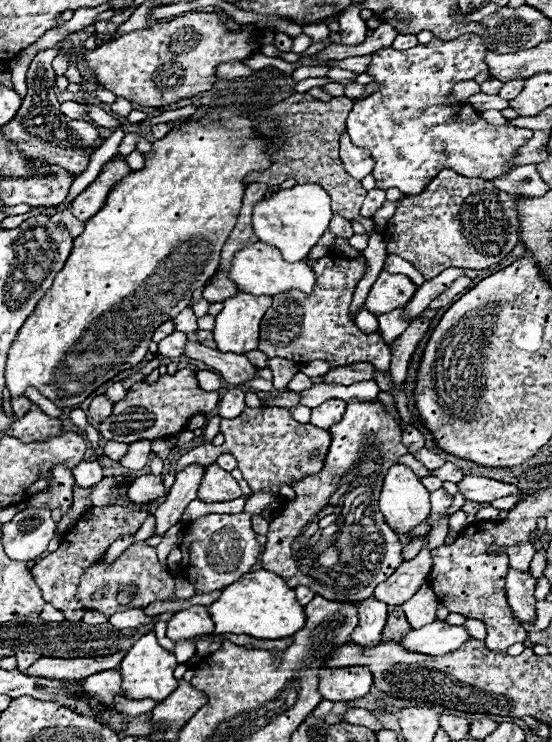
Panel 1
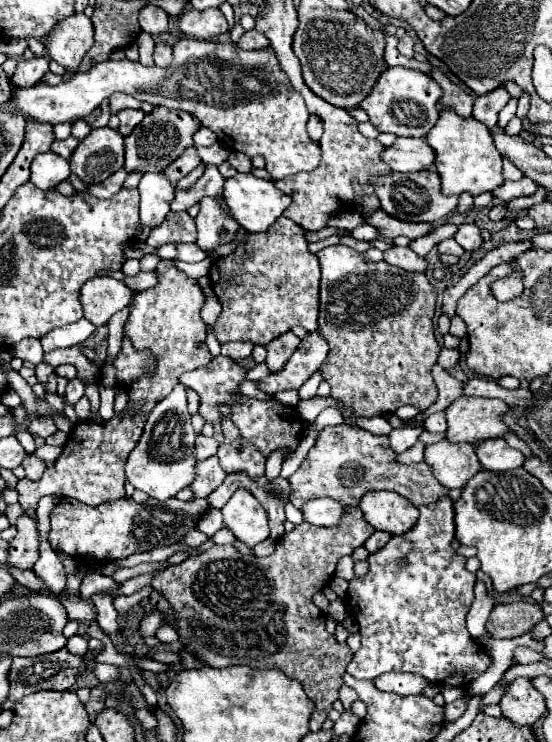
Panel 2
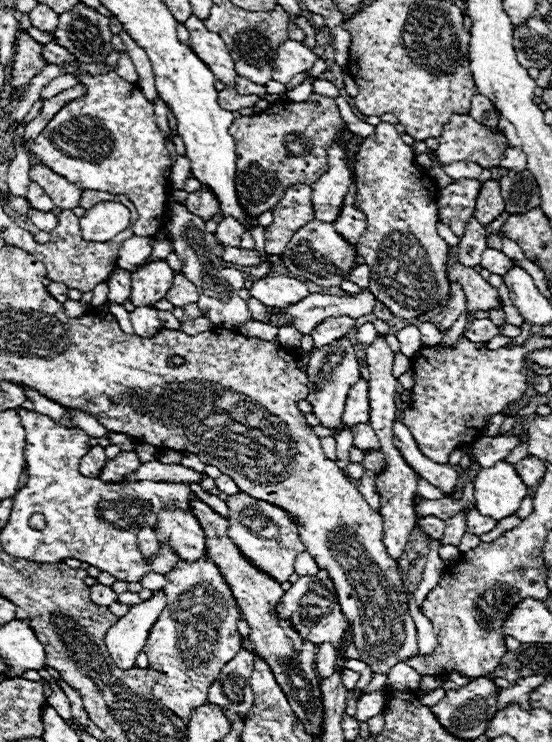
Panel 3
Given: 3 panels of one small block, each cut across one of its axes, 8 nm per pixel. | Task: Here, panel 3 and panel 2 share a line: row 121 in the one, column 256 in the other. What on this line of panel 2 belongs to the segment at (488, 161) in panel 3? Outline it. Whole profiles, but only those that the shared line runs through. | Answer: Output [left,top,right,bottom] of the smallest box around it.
[218,422,264,476]

